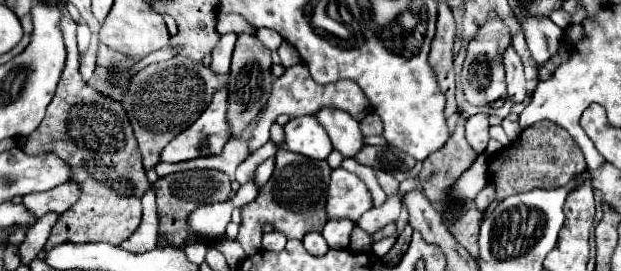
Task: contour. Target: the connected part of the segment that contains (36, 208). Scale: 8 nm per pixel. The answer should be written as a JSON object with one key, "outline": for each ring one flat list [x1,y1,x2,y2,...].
{"outline":[[67,181,65,185,59,185,57,189,29,193,23,197,23,203,39,219,41,215,49,211,65,213,79,197,81,197,81,185,77,181]]}

